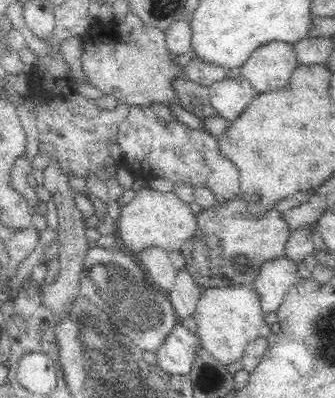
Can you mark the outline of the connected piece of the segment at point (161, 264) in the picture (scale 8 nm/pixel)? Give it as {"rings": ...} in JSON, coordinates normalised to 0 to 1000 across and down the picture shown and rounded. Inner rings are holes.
{"rings":[[[454,618],[418,626],[397,641],[403,653],[436,678],[448,704],[496,736],[513,724],[519,671],[490,621]]]}

